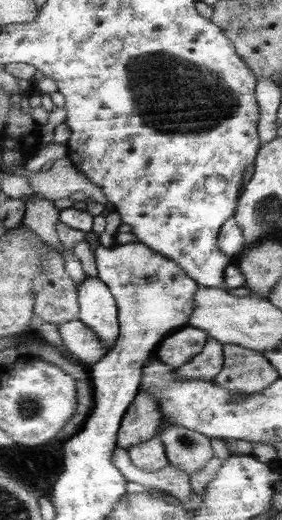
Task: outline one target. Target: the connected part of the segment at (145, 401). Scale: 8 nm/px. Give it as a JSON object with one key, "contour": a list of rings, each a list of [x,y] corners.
{"contour":[[[141,388],[126,412],[118,432],[118,444],[124,450],[130,450],[146,440],[152,440],[162,426],[162,404],[146,390]]]}

